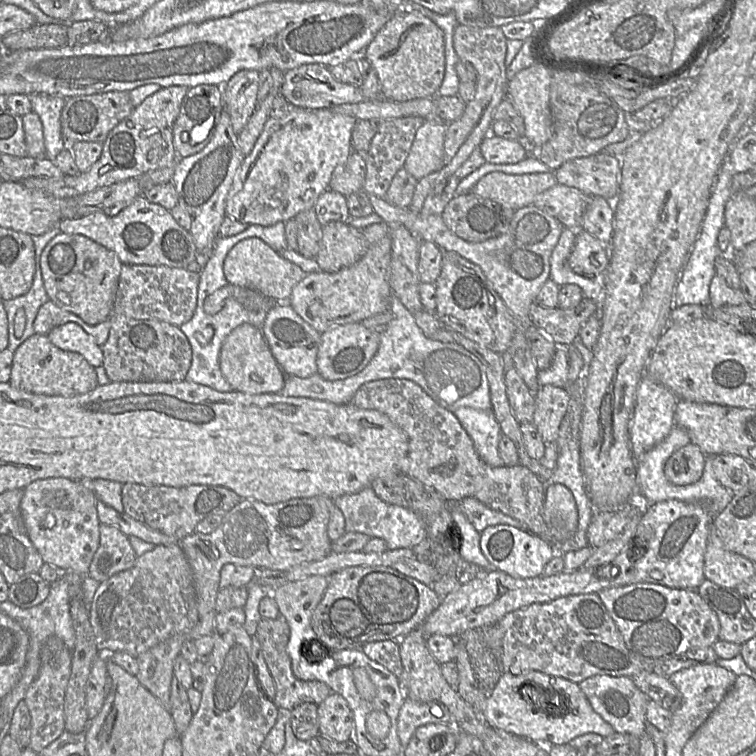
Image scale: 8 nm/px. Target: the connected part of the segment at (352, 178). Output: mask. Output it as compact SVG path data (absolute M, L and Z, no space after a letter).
M352 151L345 163L333 174L329 189L345 197L363 189L366 162L363 154Z

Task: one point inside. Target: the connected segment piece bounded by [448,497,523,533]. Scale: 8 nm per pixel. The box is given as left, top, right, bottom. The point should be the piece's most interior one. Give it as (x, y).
(480, 516)

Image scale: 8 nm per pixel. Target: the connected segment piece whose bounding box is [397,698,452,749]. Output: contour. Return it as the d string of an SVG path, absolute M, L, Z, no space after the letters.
M406 698L397 718L397 735L404 749L416 729L425 724L452 723L448 708L438 701L417 702Z

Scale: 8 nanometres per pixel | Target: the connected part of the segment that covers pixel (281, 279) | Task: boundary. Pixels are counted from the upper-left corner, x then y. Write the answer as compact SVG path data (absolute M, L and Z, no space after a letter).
M257 237L245 238L229 250L224 260L223 272L229 284L258 291L277 302L287 302L295 285L306 276L299 266L282 258Z

